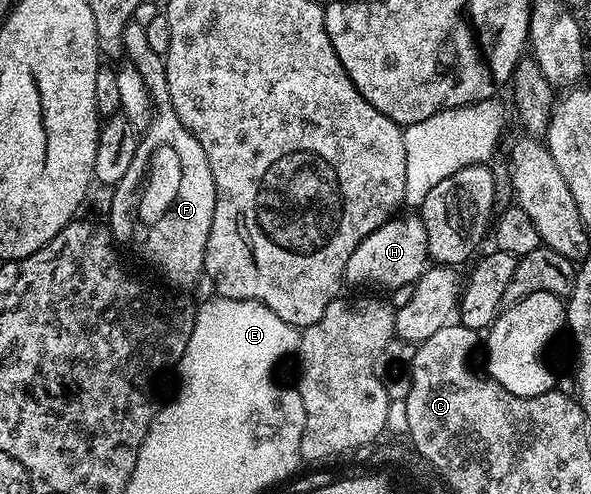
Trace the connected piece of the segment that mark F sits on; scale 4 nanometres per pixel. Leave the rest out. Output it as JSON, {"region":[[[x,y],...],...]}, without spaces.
{"region":[[[131,21],[122,36],[124,54],[139,69],[139,75],[152,97],[154,112],[153,120],[137,140],[135,158],[123,181],[112,188],[113,200],[109,203],[107,226],[122,248],[130,247],[135,254],[142,255],[151,266],[158,267],[163,274],[168,275],[175,286],[189,287],[197,278],[202,278],[205,270],[207,237],[211,233],[211,217],[215,217],[215,177],[211,177],[211,165],[207,165],[207,153],[203,153],[203,145],[199,145],[197,138],[183,125],[171,103],[164,56],[156,53],[148,44],[145,27]]]}

